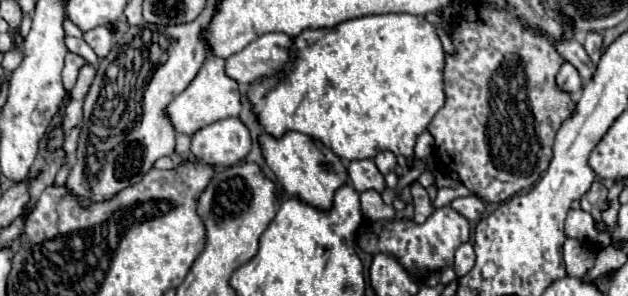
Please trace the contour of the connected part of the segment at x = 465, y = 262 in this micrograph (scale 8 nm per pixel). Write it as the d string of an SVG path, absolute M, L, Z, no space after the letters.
M466 242L456 250L456 258L454 258L454 270L456 270L456 278L466 276L474 266L474 250L472 244Z

